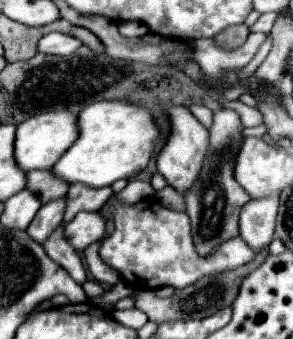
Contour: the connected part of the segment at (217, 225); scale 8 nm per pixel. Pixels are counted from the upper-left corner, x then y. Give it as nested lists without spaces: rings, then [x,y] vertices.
[[[221,108],[213,114],[213,124],[209,128],[209,150],[201,168],[201,174],[197,182],[183,192],[187,214],[191,218],[193,228],[193,240],[197,246],[197,252],[201,256],[207,256],[213,248],[217,248],[223,240],[229,240],[231,236],[237,236],[237,224],[239,224],[239,208],[249,200],[247,192],[243,192],[241,184],[235,182],[235,158],[243,144],[243,124],[235,110]]]

